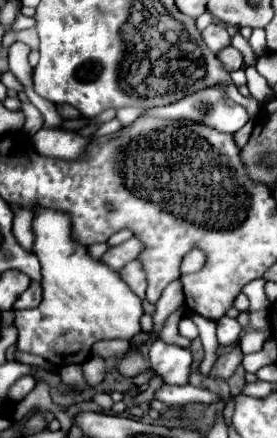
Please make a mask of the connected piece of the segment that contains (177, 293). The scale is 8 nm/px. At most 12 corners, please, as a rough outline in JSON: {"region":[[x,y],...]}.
{"region":[[173,280],[161,294],[153,316],[161,330],[165,318],[185,306],[181,280]]}

